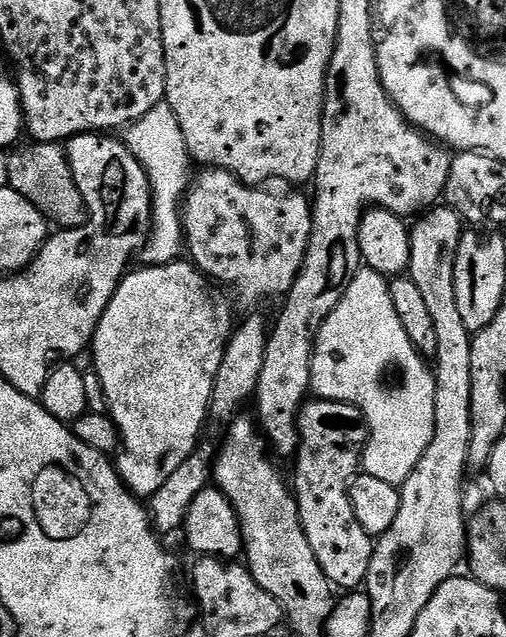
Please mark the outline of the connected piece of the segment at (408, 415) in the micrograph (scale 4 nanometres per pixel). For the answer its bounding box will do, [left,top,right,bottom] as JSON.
[315,267,437,485]

